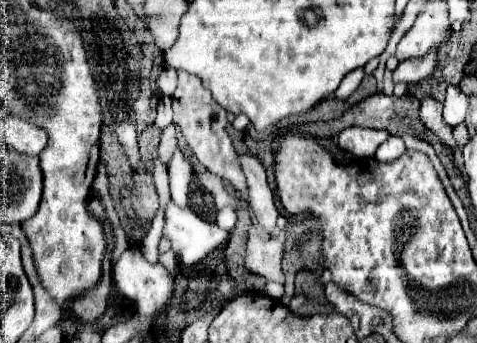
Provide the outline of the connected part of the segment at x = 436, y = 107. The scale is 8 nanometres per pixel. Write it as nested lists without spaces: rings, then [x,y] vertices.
[[[424,97],[422,99],[422,107],[420,107],[420,119],[424,121],[424,125],[436,133],[440,137],[442,143],[446,143],[448,147],[456,147],[456,141],[452,137],[452,127],[444,125],[442,119],[442,103],[436,101],[434,97]]]

